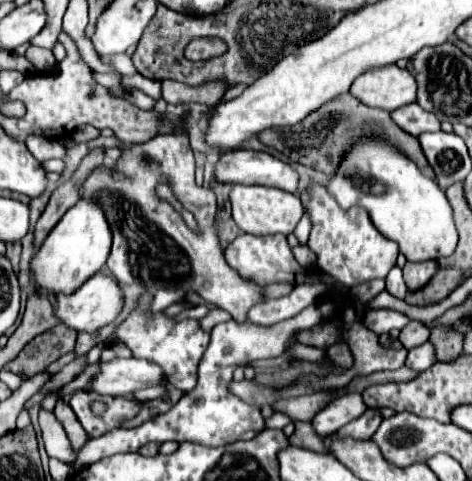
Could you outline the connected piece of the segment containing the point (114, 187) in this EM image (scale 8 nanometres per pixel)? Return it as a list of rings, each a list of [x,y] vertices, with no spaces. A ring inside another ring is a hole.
[[[163,134],[145,144],[123,148],[121,158],[113,166],[99,166],[87,176],[81,198],[99,202],[107,214],[113,234],[107,266],[121,284],[139,284],[149,290],[193,290],[207,302],[229,312],[237,322],[247,322],[247,310],[251,310],[255,302],[265,300],[261,292],[263,286],[243,278],[227,264],[223,256],[219,234],[215,230],[215,194],[209,188],[195,184],[195,160],[187,134]],[[115,170],[119,170],[119,174],[125,178],[111,178]],[[159,182],[167,182],[167,186],[175,190],[175,198],[179,198],[183,208],[195,216],[199,234],[195,234],[195,230],[183,222],[183,216],[169,202],[163,202],[163,198],[155,196],[155,186]]]

